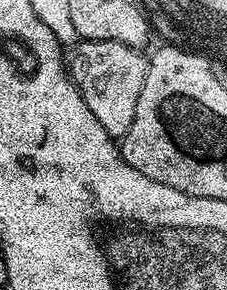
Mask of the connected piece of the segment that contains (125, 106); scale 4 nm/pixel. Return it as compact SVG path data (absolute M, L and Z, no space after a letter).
M83 39L74 43L70 52L69 78L84 97L88 109L92 109L96 121L104 125L110 138L121 140L132 125L132 117L136 117L136 101L140 101L140 89L144 89L147 56L139 48L129 47L120 41L95 39Z

